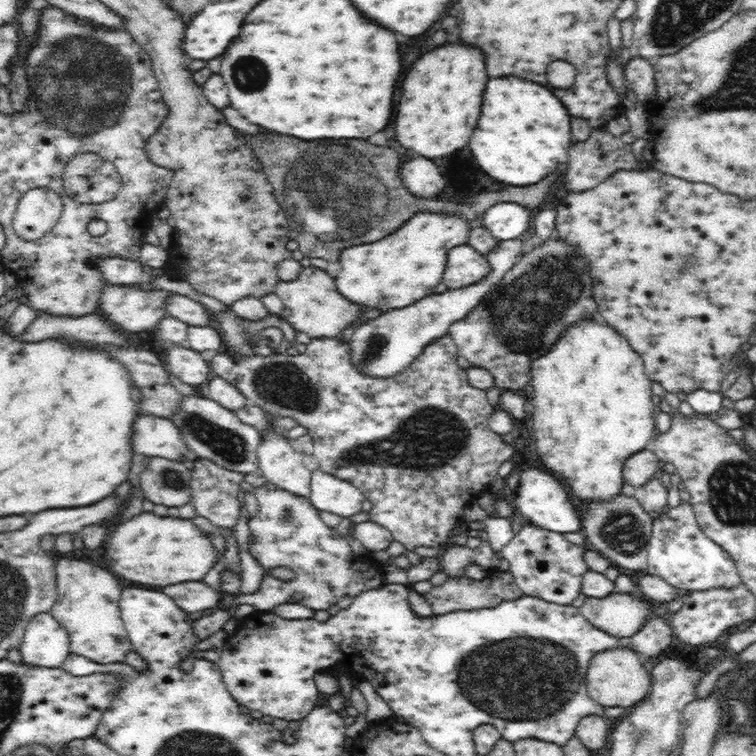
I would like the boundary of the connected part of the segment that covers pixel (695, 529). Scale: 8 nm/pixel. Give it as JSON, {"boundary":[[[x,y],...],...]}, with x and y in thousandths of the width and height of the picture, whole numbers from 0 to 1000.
{"boundary":[[[901,663],[894,671],[864,687],[858,714],[857,761],[870,762],[899,783],[971,778],[981,771],[968,737],[926,701],[915,668]]]}

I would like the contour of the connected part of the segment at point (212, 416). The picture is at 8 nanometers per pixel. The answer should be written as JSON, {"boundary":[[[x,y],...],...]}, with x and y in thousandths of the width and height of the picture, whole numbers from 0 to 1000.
{"boundary":[[[259,522],[241,524],[238,540],[225,556],[233,560],[241,579],[259,606],[270,606],[284,611],[294,619],[323,627],[340,626],[343,611],[341,589],[345,583],[344,571],[331,561],[323,561],[312,546],[291,537],[284,529]]]}

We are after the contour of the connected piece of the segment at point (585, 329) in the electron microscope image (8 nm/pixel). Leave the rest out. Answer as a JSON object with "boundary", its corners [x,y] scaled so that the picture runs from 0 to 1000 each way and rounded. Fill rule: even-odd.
{"boundary":[[[780,419],[779,422],[767,422],[757,427],[746,439],[745,443],[735,448],[735,452],[726,460],[724,467],[720,467],[714,474],[704,476],[701,484],[702,501],[700,509],[704,515],[704,537],[700,540],[704,544],[704,566],[706,566],[706,579],[709,579],[709,595],[714,608],[728,626],[735,628],[738,634],[746,635],[746,642],[754,643],[757,653],[765,656],[770,667],[778,667],[783,663],[810,663],[812,656],[823,653],[820,651],[824,635],[823,618],[824,611],[840,598],[847,598],[857,593],[865,579],[870,574],[866,552],[869,540],[862,533],[862,504],[854,495],[852,480],[848,472],[836,462],[836,456],[831,454],[828,446],[823,446],[810,430],[799,427],[791,419]]]}

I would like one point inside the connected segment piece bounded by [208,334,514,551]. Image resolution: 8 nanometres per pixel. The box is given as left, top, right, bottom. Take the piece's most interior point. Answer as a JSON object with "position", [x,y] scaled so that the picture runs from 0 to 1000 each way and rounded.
{"position":[553,590]}

